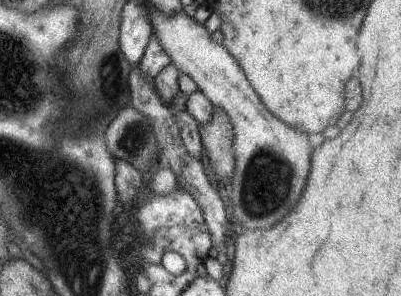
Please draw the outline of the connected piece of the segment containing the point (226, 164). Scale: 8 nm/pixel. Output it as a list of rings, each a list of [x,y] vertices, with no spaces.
[[[215,106],[213,119],[207,125],[201,125],[199,133],[205,149],[208,151],[209,162],[220,180],[220,186],[229,182],[235,169],[235,131],[228,113]]]

